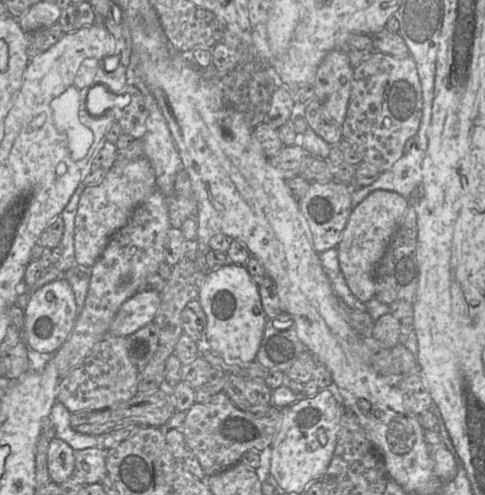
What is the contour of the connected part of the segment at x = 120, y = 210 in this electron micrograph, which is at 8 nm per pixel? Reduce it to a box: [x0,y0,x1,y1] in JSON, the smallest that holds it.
[74,156,156,269]

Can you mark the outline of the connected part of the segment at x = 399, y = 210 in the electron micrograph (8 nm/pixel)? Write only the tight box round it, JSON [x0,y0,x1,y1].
[336,190,409,303]

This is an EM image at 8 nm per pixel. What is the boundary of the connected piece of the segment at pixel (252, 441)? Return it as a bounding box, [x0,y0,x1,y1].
[182,392,281,477]

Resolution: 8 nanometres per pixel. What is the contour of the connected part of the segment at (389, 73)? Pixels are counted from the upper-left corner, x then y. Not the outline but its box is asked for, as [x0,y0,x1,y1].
[341,50,422,173]

